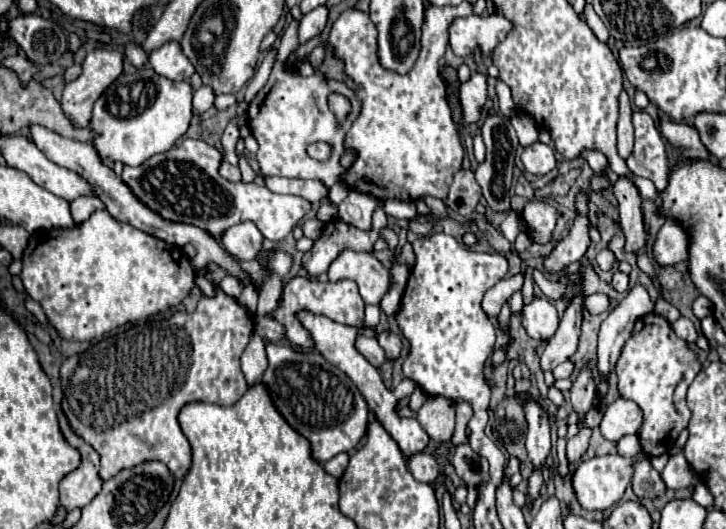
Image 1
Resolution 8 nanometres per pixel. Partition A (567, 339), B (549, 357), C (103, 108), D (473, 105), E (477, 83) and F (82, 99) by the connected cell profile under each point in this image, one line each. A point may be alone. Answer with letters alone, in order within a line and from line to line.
A B
C
D E
F

